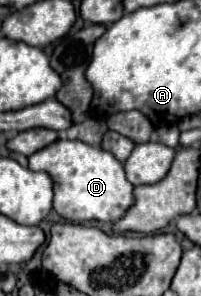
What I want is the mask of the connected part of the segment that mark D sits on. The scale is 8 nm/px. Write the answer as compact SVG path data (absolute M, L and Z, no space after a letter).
M58 139L56 143L36 151L28 157L32 171L46 171L54 177L54 209L60 217L82 223L82 221L104 221L116 223L134 205L134 185L124 175L124 165L102 147L86 145L82 141Z

